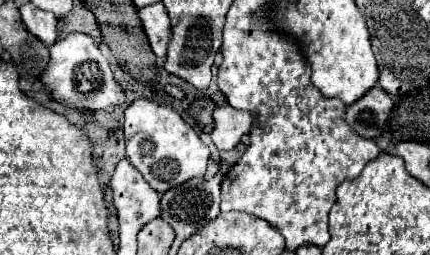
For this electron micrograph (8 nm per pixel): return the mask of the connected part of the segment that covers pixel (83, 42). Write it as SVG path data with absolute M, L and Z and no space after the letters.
M71 33L65 39L53 43L49 47L51 61L47 71L41 75L41 81L51 91L51 97L65 103L71 109L87 109L87 111L101 111L109 105L125 103L125 95L117 81L113 79L113 73L109 69L107 59L97 49L97 43L83 33Z

